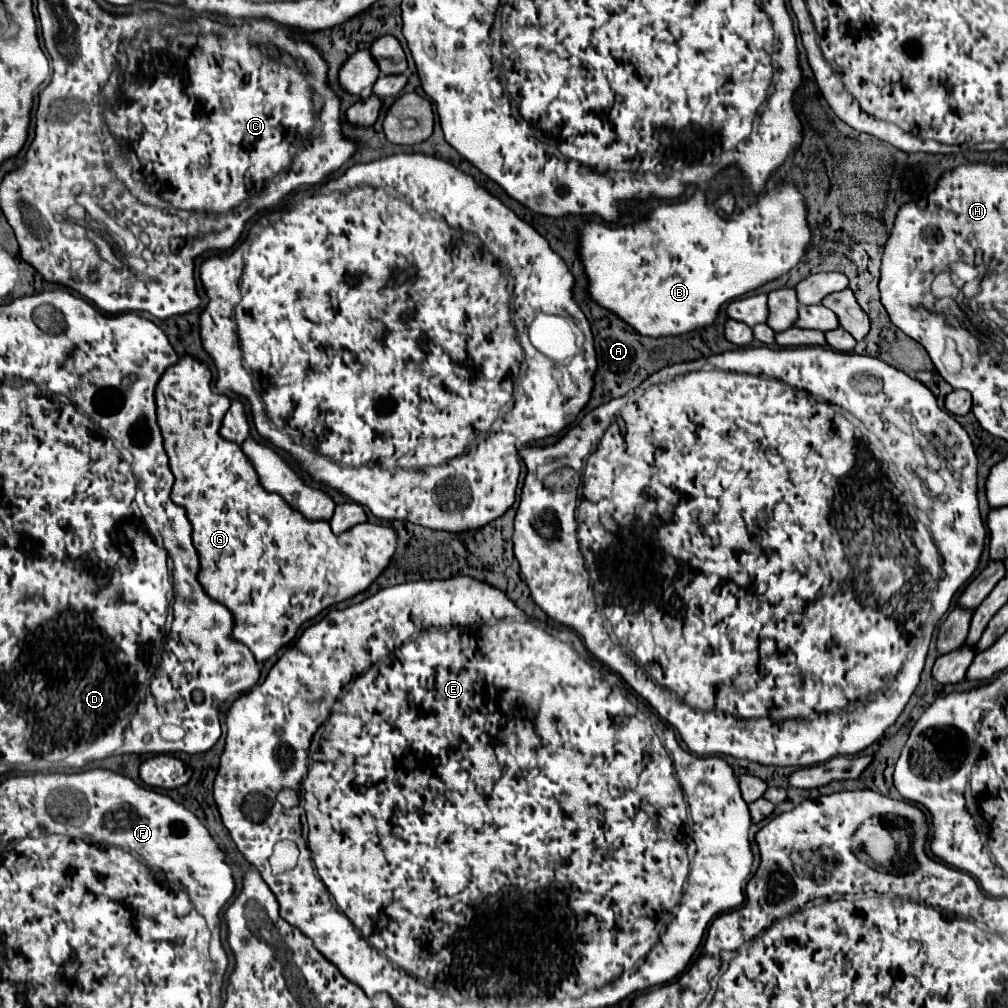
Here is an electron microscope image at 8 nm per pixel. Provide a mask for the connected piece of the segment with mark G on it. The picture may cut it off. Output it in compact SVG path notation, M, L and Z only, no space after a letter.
M189 354L181 356L157 382L155 402L165 452L175 476L171 500L185 508L193 526L193 544L201 562L197 580L213 600L233 612L235 626L231 636L245 644L259 664L289 644L301 624L315 618L325 608L365 592L389 566L389 560L397 550L397 532L393 526L363 522L335 536L329 520L309 520L299 510L293 510L279 494L267 492L261 486L259 476L241 446L219 434L231 400L211 384L211 370L207 364Z

